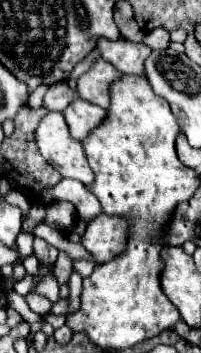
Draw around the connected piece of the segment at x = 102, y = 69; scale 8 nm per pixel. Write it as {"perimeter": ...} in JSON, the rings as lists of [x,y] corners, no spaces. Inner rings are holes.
{"perimeter":[[[100,57],[92,63],[92,67],[82,77],[78,77],[76,95],[80,99],[86,99],[86,101],[106,109],[108,107],[108,87],[118,77],[122,77],[122,73],[116,71],[108,61],[104,61]]]}

